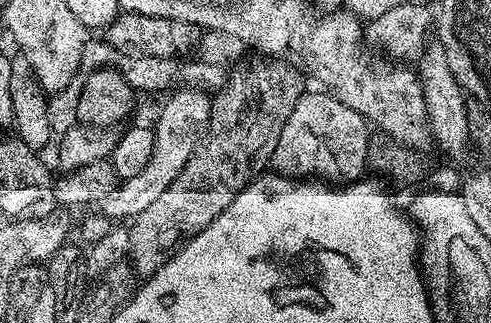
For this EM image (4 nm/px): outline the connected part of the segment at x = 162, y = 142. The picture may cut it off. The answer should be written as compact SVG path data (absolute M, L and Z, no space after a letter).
M189 90L193 91L179 91L162 105L161 116L155 122L155 149L151 153L151 161L147 161L145 168L135 173L135 177L120 180L111 193L101 198L100 214L111 221L131 221L143 213L143 209L148 209L163 193L163 189L167 189L167 185L171 185L171 181L183 173L183 165L187 165L209 125L211 106L210 96L204 90Z

